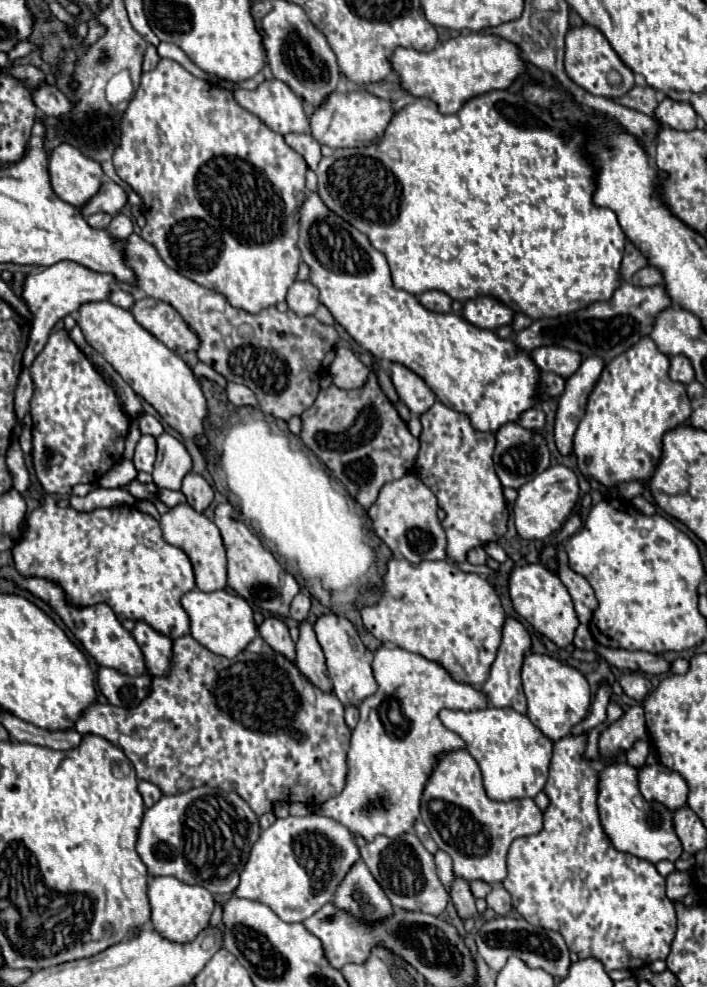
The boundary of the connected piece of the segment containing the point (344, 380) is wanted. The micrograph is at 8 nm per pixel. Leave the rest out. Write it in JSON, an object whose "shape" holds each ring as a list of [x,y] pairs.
{"shape":[[[341,346],[341,348],[337,348],[337,356],[329,368],[329,374],[337,388],[353,390],[353,388],[365,386],[371,370],[349,348]]]}

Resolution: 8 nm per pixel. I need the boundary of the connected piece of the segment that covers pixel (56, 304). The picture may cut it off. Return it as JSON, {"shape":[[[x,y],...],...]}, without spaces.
{"shape":[[[69,260],[57,262],[57,264],[37,272],[37,274],[29,274],[25,278],[25,282],[23,282],[23,292],[21,294],[23,294],[23,300],[25,300],[27,308],[33,314],[33,328],[31,328],[29,344],[27,344],[25,354],[23,354],[23,364],[31,366],[33,358],[43,350],[49,332],[53,330],[53,326],[61,318],[65,318],[73,310],[79,310],[87,302],[107,300],[109,298],[109,288],[111,288],[113,282],[115,282],[113,276],[93,272],[93,270],[85,268],[85,266],[81,266],[77,262],[69,262]]]}

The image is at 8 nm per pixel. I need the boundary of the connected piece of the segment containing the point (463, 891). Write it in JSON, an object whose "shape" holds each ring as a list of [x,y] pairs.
{"shape":[[[455,878],[453,882],[453,888],[451,888],[451,900],[457,908],[457,914],[461,920],[465,918],[471,918],[471,916],[477,916],[477,910],[475,910],[475,898],[469,890],[469,882],[463,880],[463,878]]]}

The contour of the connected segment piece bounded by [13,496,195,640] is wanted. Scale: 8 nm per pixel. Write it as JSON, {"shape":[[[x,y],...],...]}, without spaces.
{"shape":[[[45,496],[45,504],[35,508],[27,516],[25,536],[15,544],[13,560],[15,568],[23,576],[43,576],[61,584],[67,592],[67,598],[75,606],[105,602],[113,608],[121,622],[125,618],[143,620],[171,640],[189,634],[189,616],[181,606],[181,596],[195,588],[195,576],[189,556],[181,548],[167,544],[161,534],[159,522],[153,516],[139,512],[135,506],[77,512],[71,506],[59,508],[53,496]]]}

